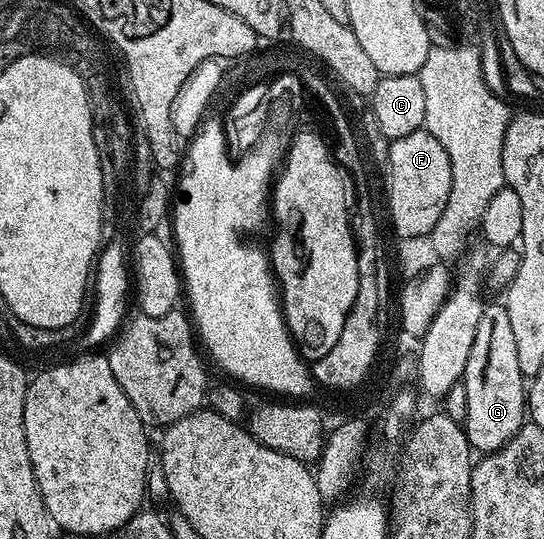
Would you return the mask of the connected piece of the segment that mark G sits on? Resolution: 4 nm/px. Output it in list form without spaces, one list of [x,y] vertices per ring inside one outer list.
[[[487,305],[483,309],[480,324],[476,324],[476,336],[472,340],[472,348],[468,352],[464,381],[467,388],[467,416],[464,421],[466,438],[475,451],[498,450],[524,425],[526,410],[524,375],[520,372],[520,360],[516,360],[516,336],[512,336],[512,324],[508,320],[505,305]]]

